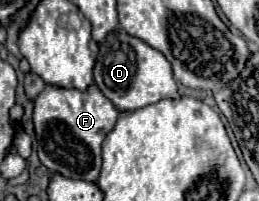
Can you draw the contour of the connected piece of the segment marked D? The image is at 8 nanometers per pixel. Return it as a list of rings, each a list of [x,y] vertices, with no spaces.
[[[117,27],[111,31],[101,43],[99,53],[93,67],[93,79],[103,91],[103,95],[119,109],[119,111],[135,111],[149,103],[157,103],[161,99],[177,97],[177,81],[171,71],[171,63],[147,45],[145,41],[131,37],[125,29]]]

